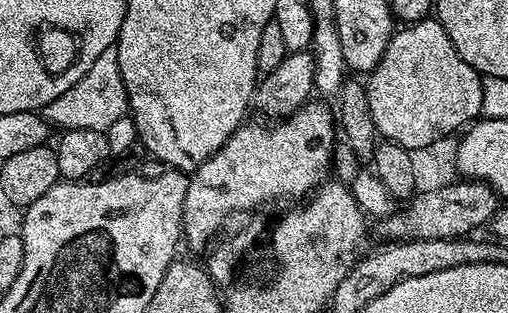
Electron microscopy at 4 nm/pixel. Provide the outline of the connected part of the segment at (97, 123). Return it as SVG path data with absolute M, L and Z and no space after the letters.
M116 47L103 50L99 58L95 58L95 66L71 86L59 98L55 98L43 109L43 115L50 125L58 129L68 130L99 130L105 133L107 126L111 126L117 119L123 118L129 112L129 99L123 82L123 74L119 74L119 58Z

